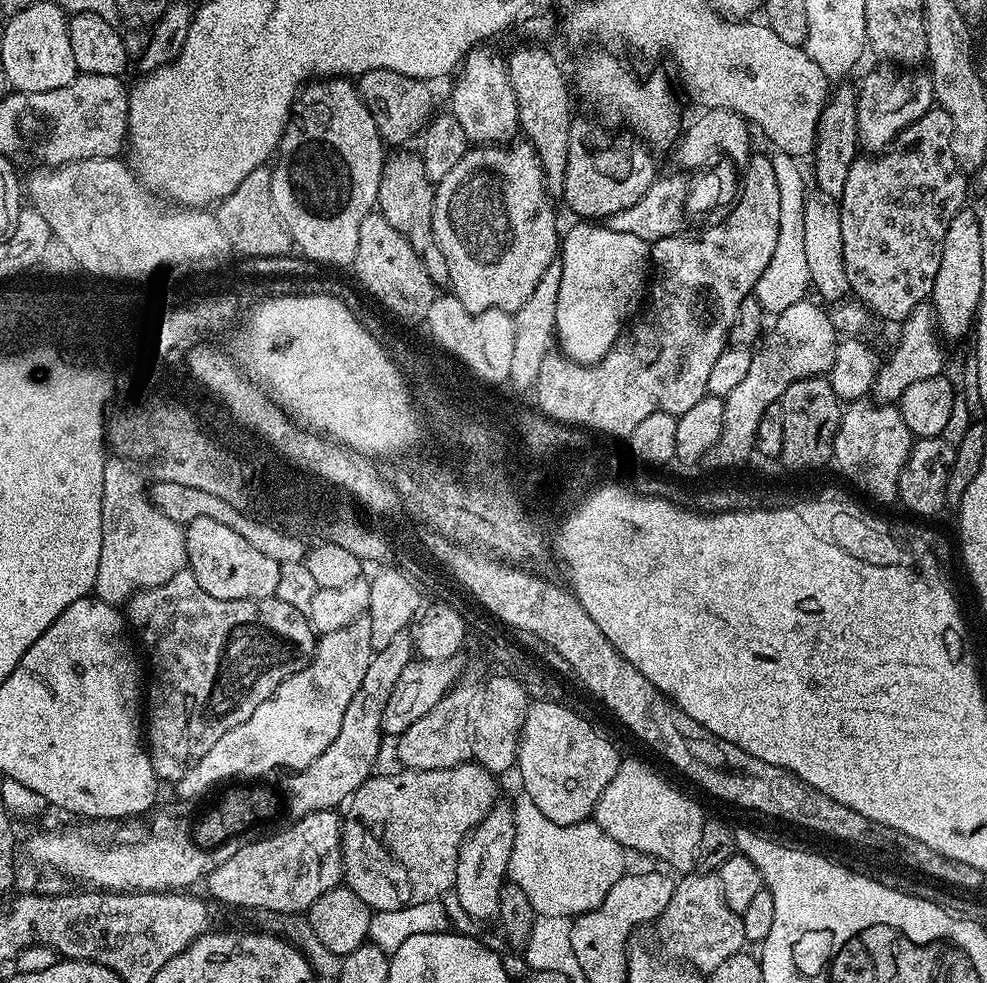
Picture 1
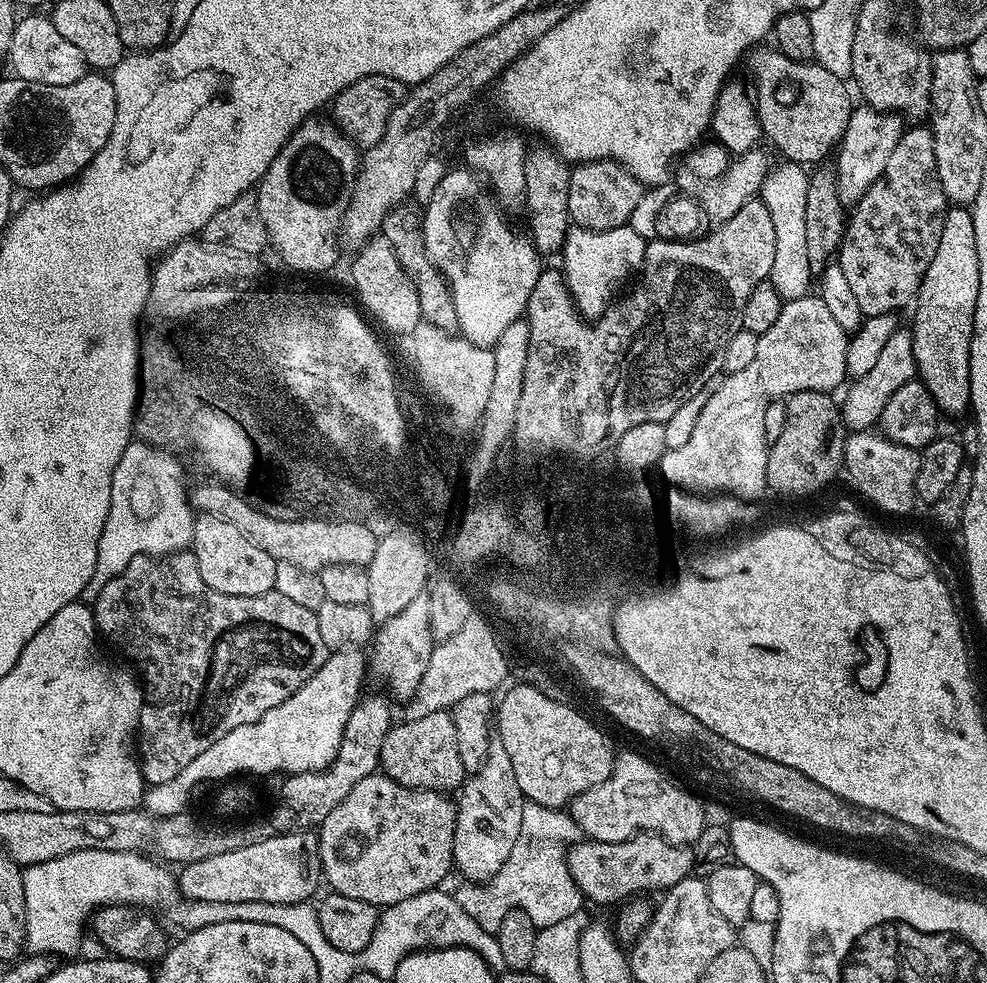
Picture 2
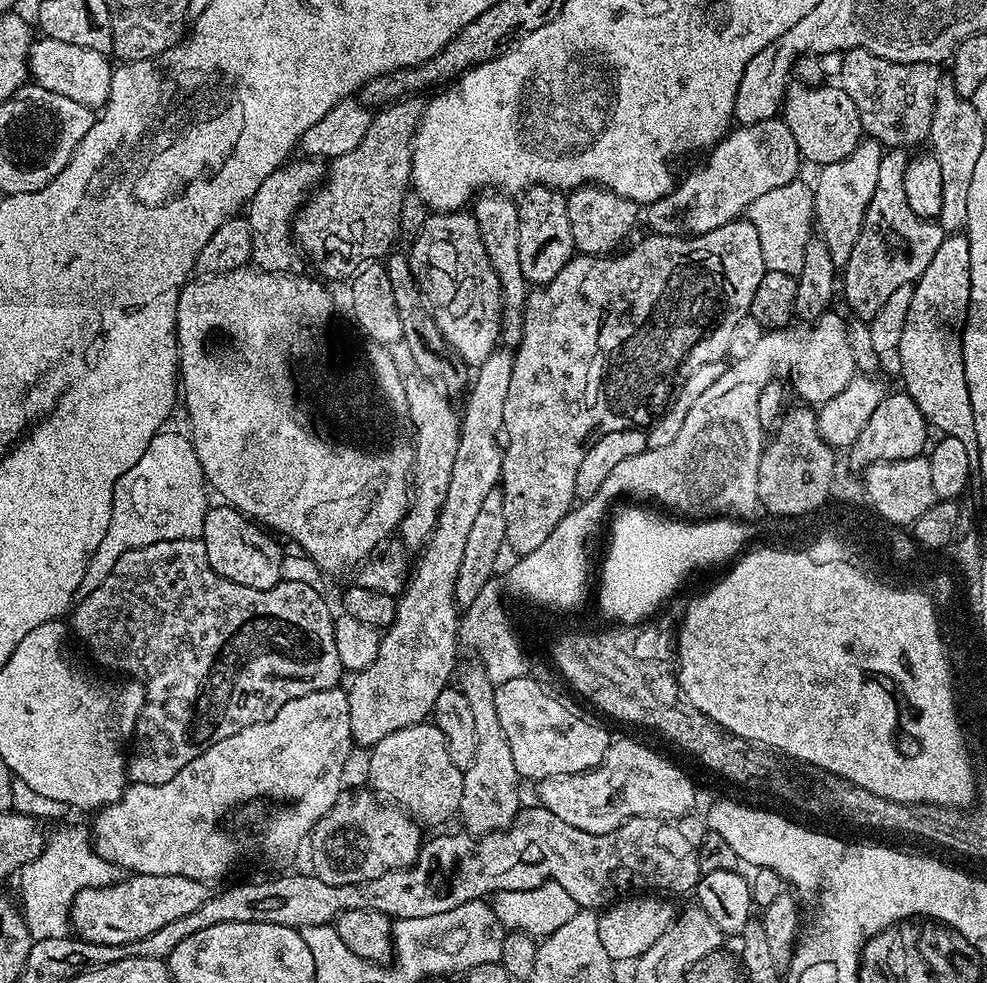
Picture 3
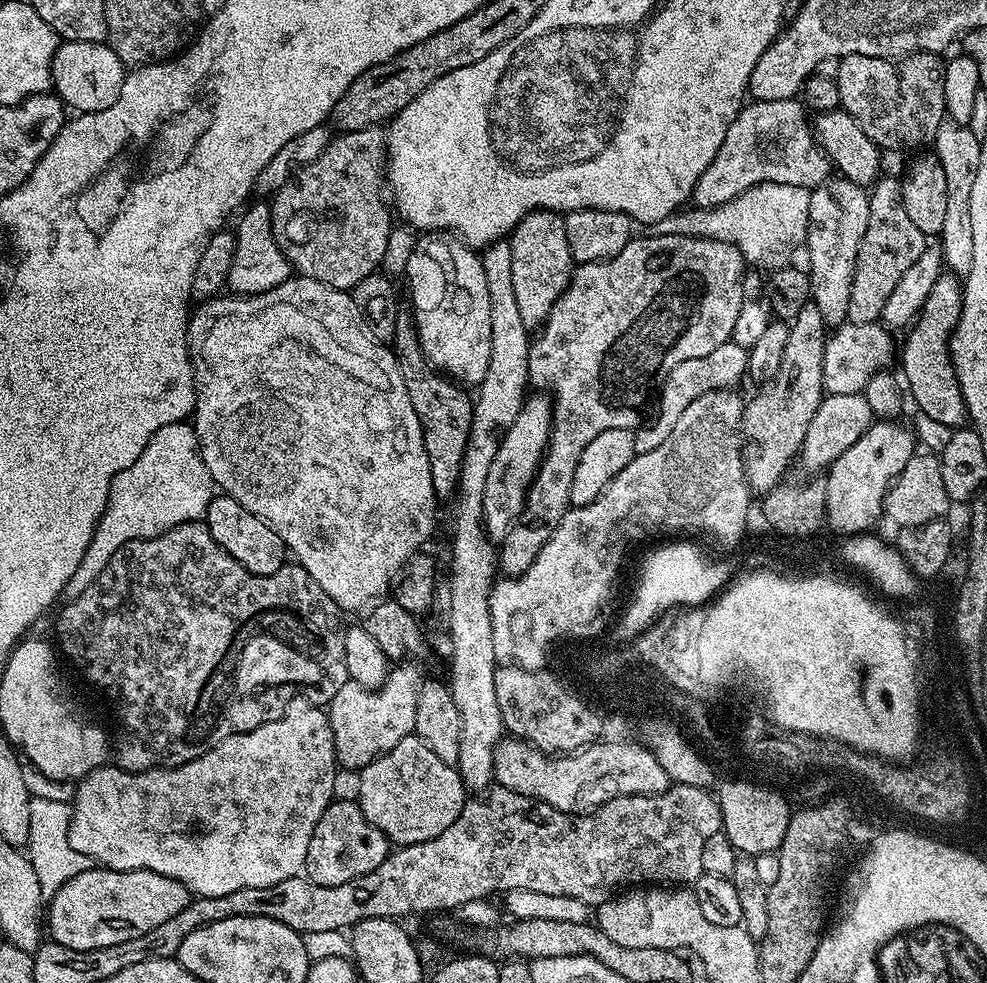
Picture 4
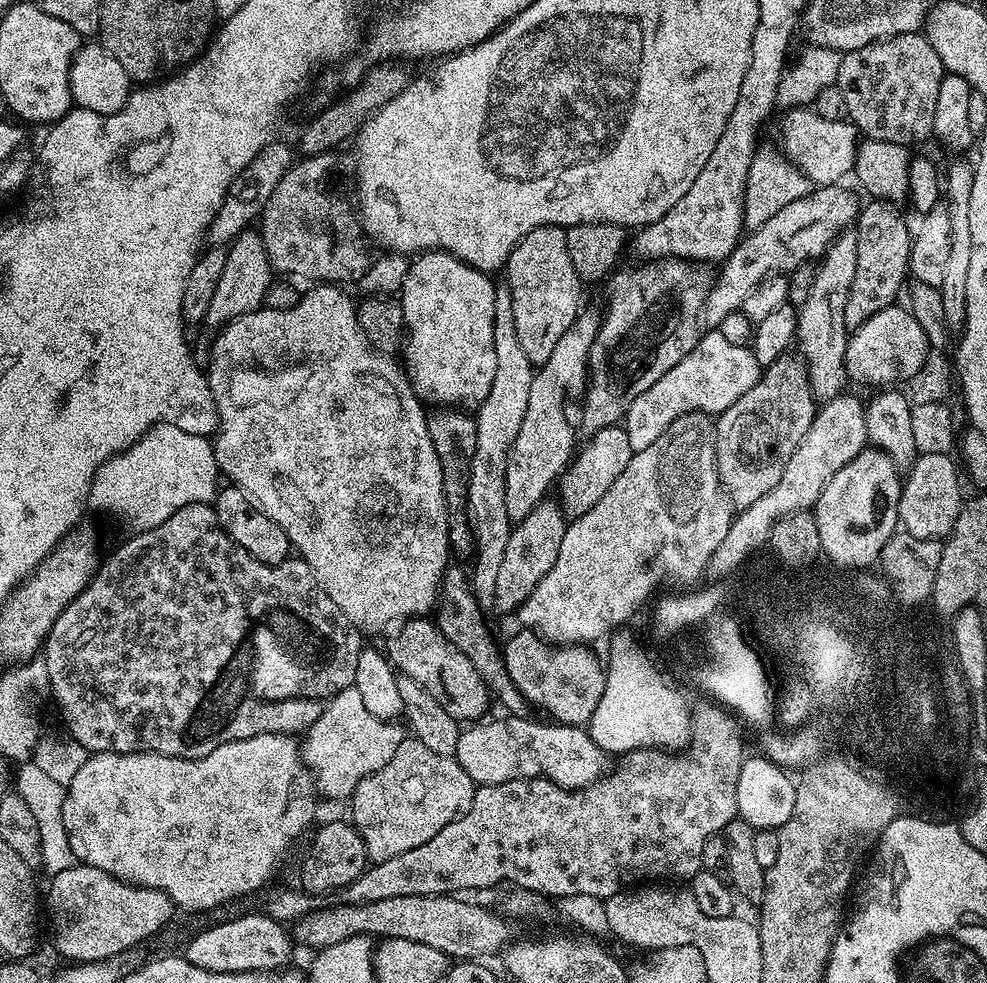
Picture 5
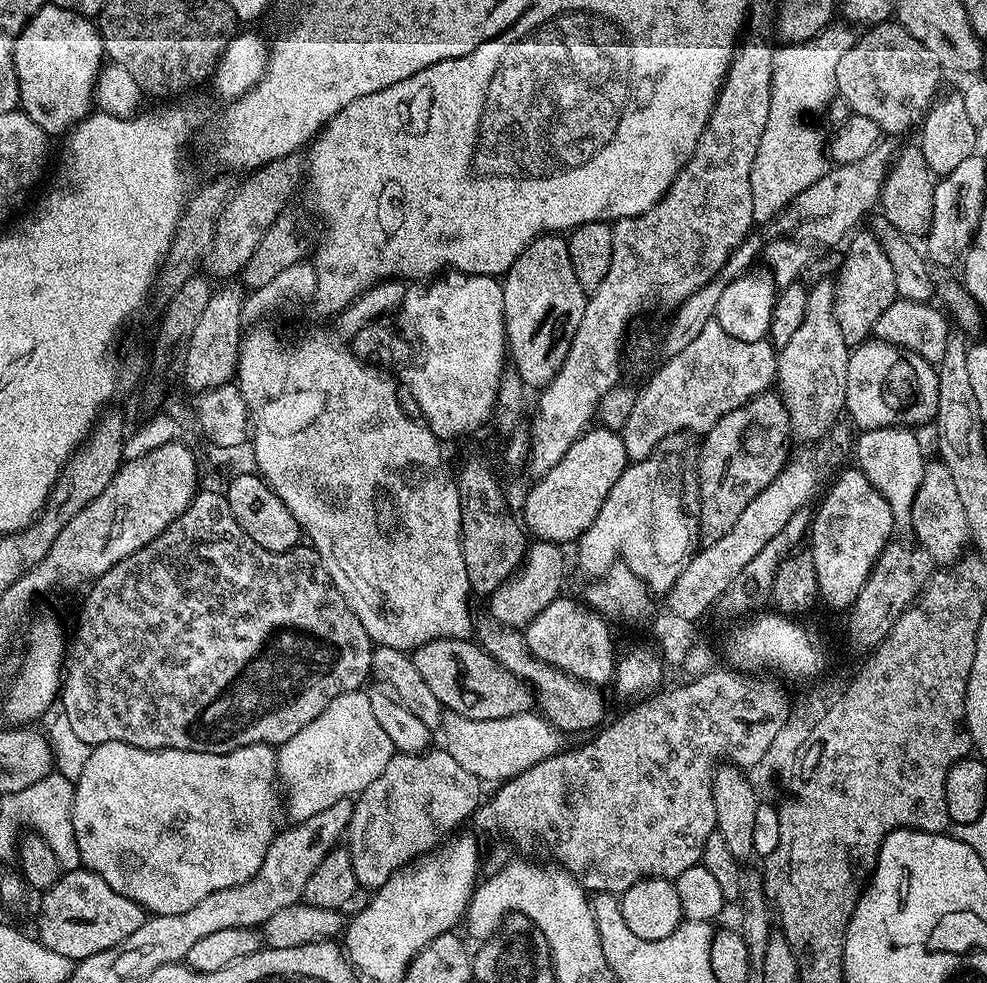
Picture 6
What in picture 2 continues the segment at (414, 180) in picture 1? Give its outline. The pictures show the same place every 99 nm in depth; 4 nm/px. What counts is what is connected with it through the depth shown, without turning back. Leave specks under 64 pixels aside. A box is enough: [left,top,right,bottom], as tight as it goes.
[382,206,458,333]

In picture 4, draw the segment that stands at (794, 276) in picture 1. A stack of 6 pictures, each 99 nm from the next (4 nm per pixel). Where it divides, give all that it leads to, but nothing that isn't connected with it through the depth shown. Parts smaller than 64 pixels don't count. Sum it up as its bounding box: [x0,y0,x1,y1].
[647,182,811,264]

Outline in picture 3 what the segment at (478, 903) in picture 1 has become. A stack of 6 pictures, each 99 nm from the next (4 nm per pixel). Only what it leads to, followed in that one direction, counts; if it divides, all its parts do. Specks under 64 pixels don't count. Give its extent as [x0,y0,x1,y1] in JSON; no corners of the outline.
[458,667,522,838]

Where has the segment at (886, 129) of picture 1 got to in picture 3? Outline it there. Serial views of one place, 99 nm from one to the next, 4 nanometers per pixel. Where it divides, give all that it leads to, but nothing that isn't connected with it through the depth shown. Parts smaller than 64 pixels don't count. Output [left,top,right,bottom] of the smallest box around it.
[812,138,885,266]

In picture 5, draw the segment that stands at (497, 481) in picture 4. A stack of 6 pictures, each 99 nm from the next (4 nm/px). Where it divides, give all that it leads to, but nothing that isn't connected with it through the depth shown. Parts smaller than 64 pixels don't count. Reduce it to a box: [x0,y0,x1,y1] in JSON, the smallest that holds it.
[504,310,600,522]

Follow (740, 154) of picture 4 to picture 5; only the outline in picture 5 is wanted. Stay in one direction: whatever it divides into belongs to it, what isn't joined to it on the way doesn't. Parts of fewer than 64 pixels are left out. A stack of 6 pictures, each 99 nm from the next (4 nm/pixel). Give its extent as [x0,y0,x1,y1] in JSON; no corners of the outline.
[780,106,862,186]

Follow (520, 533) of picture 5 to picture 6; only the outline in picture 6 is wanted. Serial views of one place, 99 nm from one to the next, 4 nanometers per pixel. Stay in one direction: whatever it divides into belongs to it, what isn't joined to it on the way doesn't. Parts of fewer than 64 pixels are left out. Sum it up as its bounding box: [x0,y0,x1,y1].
[486,540,565,629]

